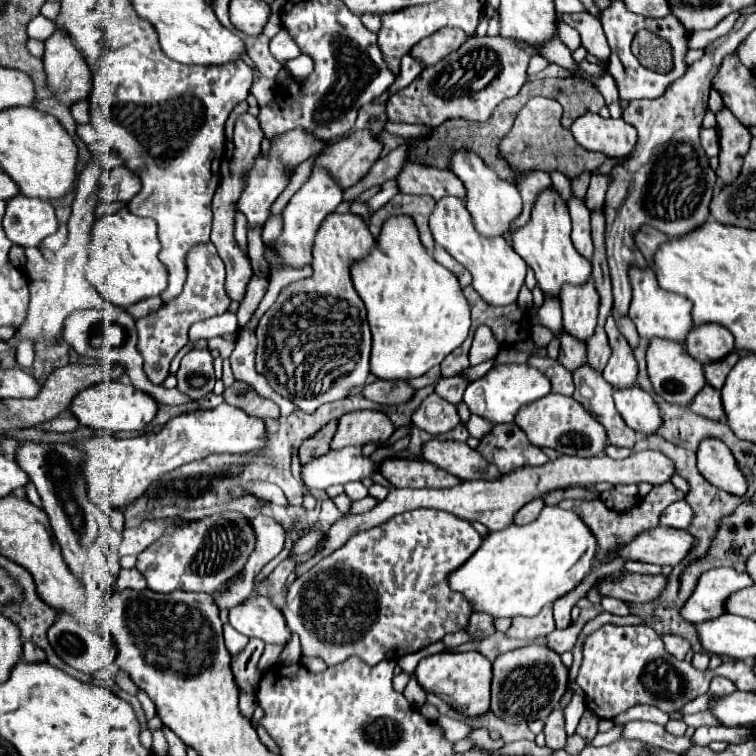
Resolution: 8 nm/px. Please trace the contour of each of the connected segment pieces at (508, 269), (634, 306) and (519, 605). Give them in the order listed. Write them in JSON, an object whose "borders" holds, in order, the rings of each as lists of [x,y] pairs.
{"borders":[[[[446,196],[436,202],[436,208],[430,216],[430,230],[438,246],[442,246],[454,260],[458,260],[472,274],[472,288],[492,306],[508,306],[518,300],[520,288],[526,278],[526,264],[516,256],[512,246],[506,240],[488,240],[476,232],[470,212],[462,200]]],[[[632,266],[630,272],[630,284],[632,284],[632,302],[630,302],[630,320],[636,324],[640,338],[670,338],[684,342],[684,336],[688,334],[688,328],[692,328],[692,302],[680,294],[672,294],[668,290],[662,290],[656,282],[654,270],[646,268],[640,270],[638,266]]],[[[544,506],[540,516],[526,526],[508,526],[500,532],[490,532],[484,538],[482,546],[472,554],[472,558],[460,570],[452,572],[450,588],[462,592],[468,600],[472,600],[476,612],[488,612],[496,618],[534,616],[546,604],[556,602],[584,580],[584,576],[590,572],[596,548],[596,536],[582,522],[582,518],[576,516],[576,512],[564,510],[560,506]]]]}

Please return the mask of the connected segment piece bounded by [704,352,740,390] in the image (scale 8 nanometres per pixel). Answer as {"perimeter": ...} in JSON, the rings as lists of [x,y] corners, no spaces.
{"perimeter":[[[730,352],[728,356],[724,356],[722,360],[718,362],[712,362],[712,364],[706,364],[704,366],[704,374],[706,374],[706,380],[710,386],[714,386],[716,390],[720,390],[724,386],[724,380],[728,376],[728,372],[734,368],[734,364],[738,362],[738,352]]]}

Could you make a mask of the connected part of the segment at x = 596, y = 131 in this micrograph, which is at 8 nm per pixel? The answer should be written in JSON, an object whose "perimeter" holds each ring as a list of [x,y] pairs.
{"perimeter":[[[584,114],[572,124],[576,142],[590,150],[602,152],[608,158],[628,156],[636,146],[636,128],[622,118],[602,118],[600,114]]]}

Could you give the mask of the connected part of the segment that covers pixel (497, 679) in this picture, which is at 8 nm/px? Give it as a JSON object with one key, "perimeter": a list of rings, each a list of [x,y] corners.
{"perimeter":[[[528,644],[496,656],[492,662],[490,712],[508,724],[544,720],[566,692],[568,670],[560,656],[542,644]]]}

